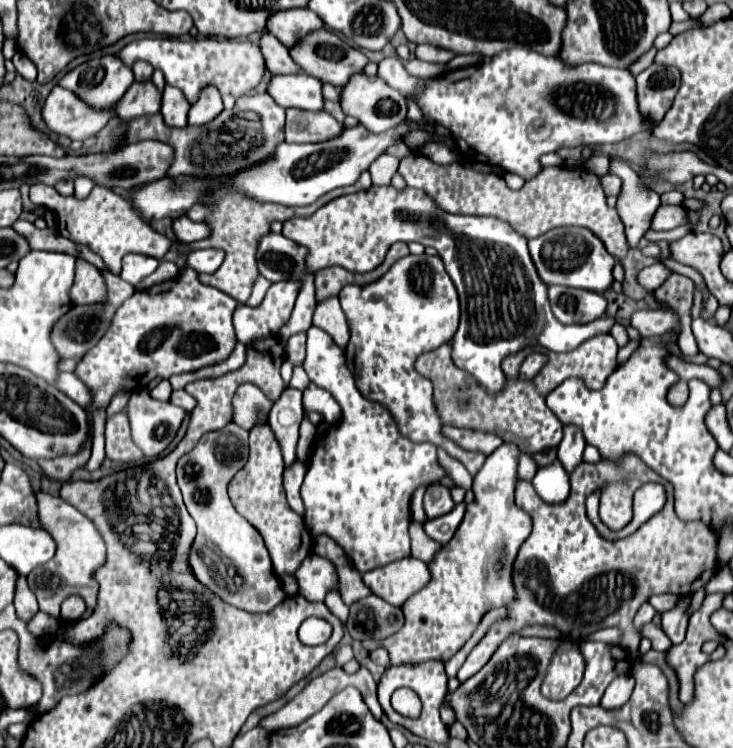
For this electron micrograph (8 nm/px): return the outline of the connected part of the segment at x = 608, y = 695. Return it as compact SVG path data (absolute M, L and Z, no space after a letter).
M628 673L628 675L618 675L616 681L612 681L602 697L602 707L604 709L618 709L622 707L630 695L632 695L632 689L634 689L634 677Z

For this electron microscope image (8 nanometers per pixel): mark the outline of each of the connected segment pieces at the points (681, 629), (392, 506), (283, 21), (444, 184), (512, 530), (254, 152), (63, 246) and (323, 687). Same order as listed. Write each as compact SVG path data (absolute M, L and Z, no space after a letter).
M684 595L684 597L678 599L674 609L660 613L662 631L668 635L672 645L678 645L678 643L684 641L686 625L688 625L688 607L690 607L690 597Z
M312 325L306 335L306 373L316 387L326 389L336 399L336 403L340 403L342 421L314 441L316 447L302 483L302 501L306 505L304 523L312 537L332 537L346 551L354 567L360 573L366 573L410 555L410 497L416 487L438 481L436 473L442 473L444 477L444 469L436 461L436 447L432 443L412 443L400 437L390 411L380 403L372 403L360 395L354 377L346 367L344 351L332 341L328 333Z
M304 7L272 13L272 17L268 17L266 31L272 33L282 45L292 47L300 37L304 37L312 29L320 29L322 25L324 23L320 21L320 17L308 7Z
M410 153L408 157L404 157L398 171L408 187L422 189L438 203L438 207L448 213L492 215L510 223L512 229L526 239L538 237L554 227L578 225L590 229L598 239L602 239L608 253L612 253L616 259L624 259L628 253L624 225L616 209L610 209L606 205L600 177L586 171L584 167L544 167L518 191L512 191L500 175L480 173L462 163L436 165L434 161L418 153Z
M504 443L500 445L492 455L486 457L486 463L474 477L474 501L466 505L466 515L460 527L456 529L456 535L450 539L450 543L442 545L440 551L432 557L428 563L428 569L432 573L432 581L420 589L420 593L414 593L408 597L408 601L402 605L404 611L404 627L394 633L392 637L384 641L362 641L364 649L386 649L390 655L390 667L396 665L418 665L424 661L442 661L446 663L476 631L480 619L486 611L496 607L506 607L508 601L516 599L516 593L512 589L512 565L516 559L516 553L520 545L526 541L526 537L532 531L532 519L528 513L520 511L514 505L514 485L516 485L516 469L518 469L518 447Z
M268 93L244 95L236 99L232 109L224 109L216 119L208 121L208 125L186 125L184 129L164 125L160 113L154 113L152 117L132 121L132 125L126 127L126 141L122 145L146 139L162 141L174 149L174 161L166 177L218 177L220 173L236 173L236 169L244 169L244 165L264 161L264 157L284 141L284 109L276 105Z
M18 219L18 221L12 225L12 229L28 241L30 249L44 249L44 251L68 253L68 255L86 259L88 263L96 265L100 271L108 271L108 267L104 267L104 261L102 261L92 249L86 249L86 247L80 245L80 243L74 243L74 241L70 241L70 239L64 239L64 237L60 237L58 233L54 233L52 229L36 229L30 221L24 221L24 219Z
M326 671L324 675L320 675L320 677L316 677L316 679L312 679L306 687L304 687L304 691L302 693L298 693L290 703L286 703L280 711L276 711L276 713L272 713L272 715L268 715L266 719L262 719L262 727L264 729L268 729L268 731L276 731L276 729L286 729L286 727L292 727L292 725L300 725L300 721L306 721L308 717L312 717L314 713L318 713L330 699L332 699L332 695L336 695L336 691L340 693L340 689L344 689L344 687L348 687L348 685L356 685L358 689L360 689L360 693L362 693L362 697L364 697L364 703L368 705L368 709L372 711L372 715L376 717L376 719L380 719L382 717L382 707L380 707L380 703L378 703L378 699L376 699L376 683L374 683L374 679L368 683L368 677L360 677L360 675L346 675L344 671Z

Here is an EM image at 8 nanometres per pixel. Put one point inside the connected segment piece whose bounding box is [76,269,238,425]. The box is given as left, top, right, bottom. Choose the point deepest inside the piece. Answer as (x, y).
(178, 326)

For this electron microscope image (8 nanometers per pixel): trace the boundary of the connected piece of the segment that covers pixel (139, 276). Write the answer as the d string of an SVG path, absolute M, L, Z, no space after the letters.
M126 255L122 261L120 277L132 285L138 285L144 277L156 271L156 259L148 255Z

